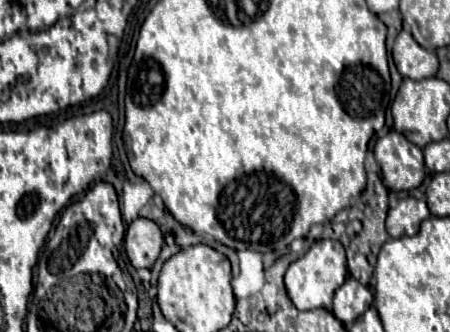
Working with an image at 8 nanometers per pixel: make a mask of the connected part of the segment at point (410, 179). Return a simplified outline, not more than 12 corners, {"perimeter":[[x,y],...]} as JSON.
{"perimeter":[[401,133],[377,139],[373,155],[387,189],[425,177],[423,151]]}

